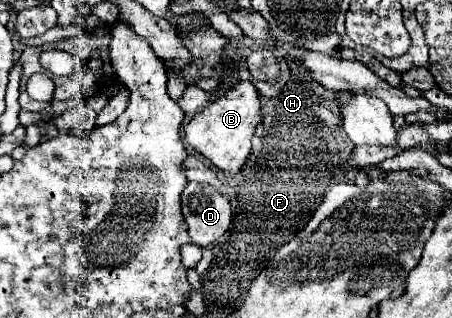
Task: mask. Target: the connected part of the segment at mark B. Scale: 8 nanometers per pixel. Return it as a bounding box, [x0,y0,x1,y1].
[185,80,261,174]

